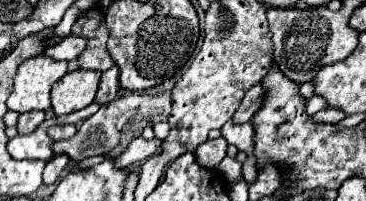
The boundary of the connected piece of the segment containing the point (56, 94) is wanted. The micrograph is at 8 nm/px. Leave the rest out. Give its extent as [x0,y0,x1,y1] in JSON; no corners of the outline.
[51,71,101,115]

